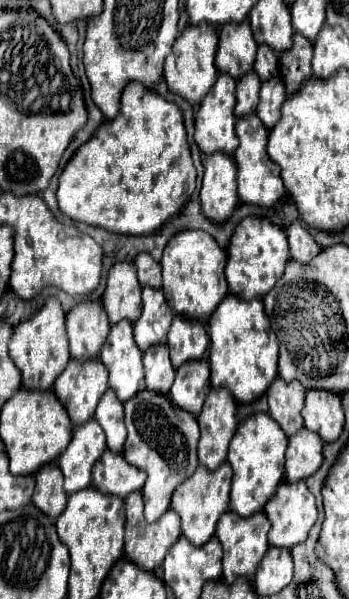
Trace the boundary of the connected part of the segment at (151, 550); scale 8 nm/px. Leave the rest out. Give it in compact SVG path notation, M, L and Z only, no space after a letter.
M133 492L129 494L129 498L125 498L125 512L127 512L127 522L125 522L125 556L135 562L137 566L141 566L143 570L153 570L157 568L169 546L181 536L181 520L173 510L167 510L155 524L153 528L147 526L145 518L143 518L143 496L141 492Z

